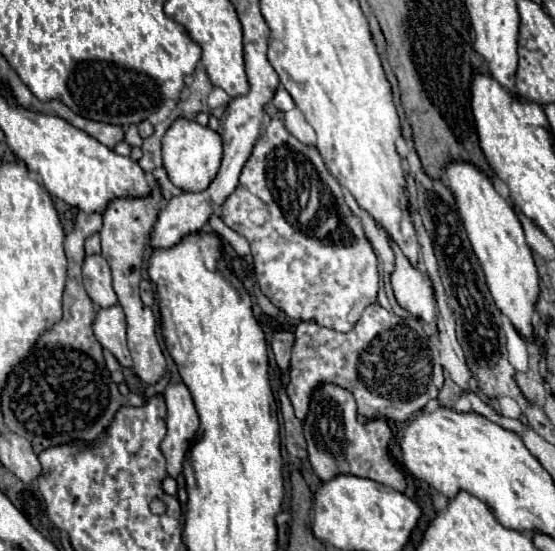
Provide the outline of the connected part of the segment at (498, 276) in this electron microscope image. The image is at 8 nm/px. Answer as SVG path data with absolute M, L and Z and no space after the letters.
M467 162L449 164L445 170L445 180L457 198L457 206L459 206L467 236L471 240L473 252L477 254L483 266L485 280L495 300L495 306L501 310L501 314L505 314L511 320L511 324L523 338L535 342L533 314L539 298L539 274L533 262L531 248L525 242L523 228L521 228L521 222L517 220L517 214L499 196L491 180L483 172L479 172L473 164L467 164Z

